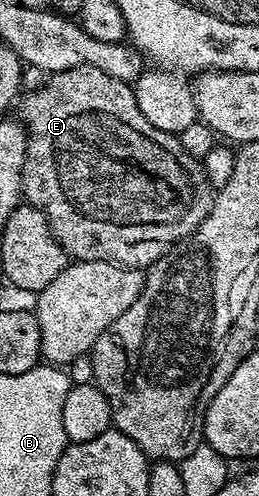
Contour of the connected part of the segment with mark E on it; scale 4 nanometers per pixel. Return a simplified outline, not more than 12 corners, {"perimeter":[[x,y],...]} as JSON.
{"perimeter":[[58,71],[18,103],[23,198],[73,260],[151,267],[208,172],[133,84]]}

